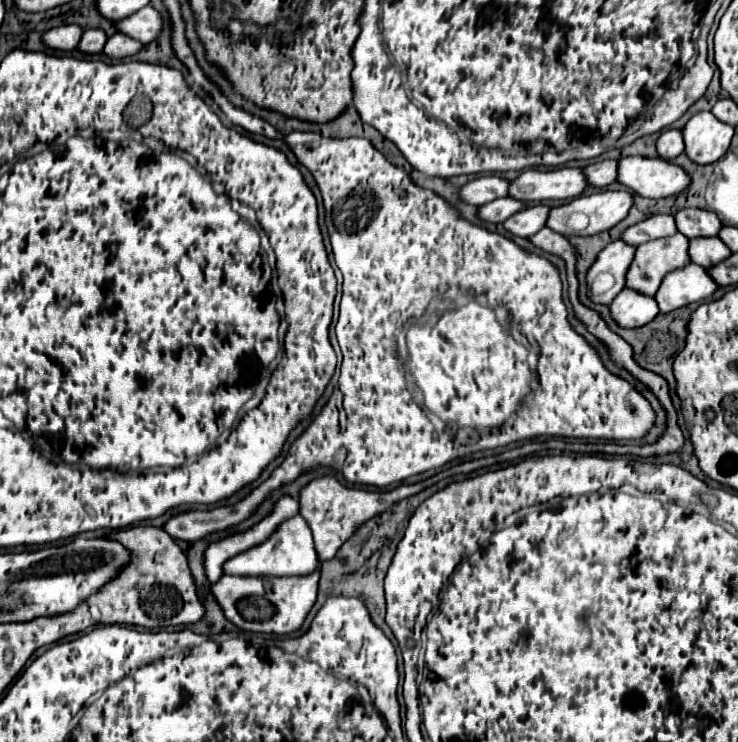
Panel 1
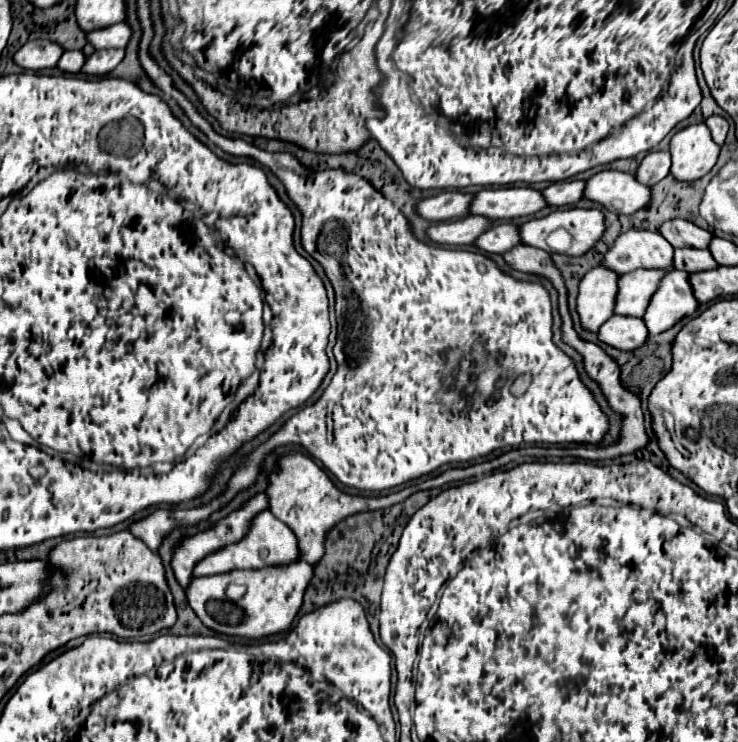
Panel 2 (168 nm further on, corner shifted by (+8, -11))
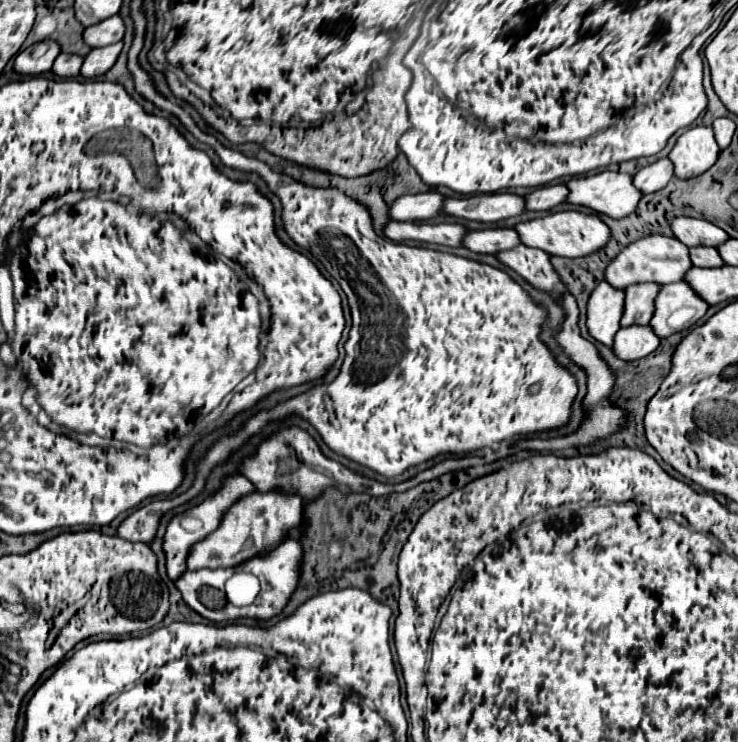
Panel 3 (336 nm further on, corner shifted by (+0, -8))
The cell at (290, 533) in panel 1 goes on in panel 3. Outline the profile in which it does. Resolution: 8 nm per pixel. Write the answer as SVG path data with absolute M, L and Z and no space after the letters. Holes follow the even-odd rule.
M270 489L266 493L252 491L240 497L224 515L216 531L206 535L202 541L190 547L186 569L196 571L202 567L208 569L224 569L234 567L256 553L260 553L266 545L278 543L282 533L290 533L302 523L302 497L298 493L286 493L282 489Z

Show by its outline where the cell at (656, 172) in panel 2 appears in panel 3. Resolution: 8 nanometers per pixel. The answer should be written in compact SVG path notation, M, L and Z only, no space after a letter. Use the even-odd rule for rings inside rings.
M658 159L656 163L652 163L652 165L644 167L644 169L640 169L640 171L634 175L632 183L634 183L634 187L636 187L640 193L644 193L644 195L654 193L654 191L660 191L662 187L668 185L668 181L670 181L672 175L674 175L674 169L672 169L672 167L674 167L674 165L672 165L670 159Z

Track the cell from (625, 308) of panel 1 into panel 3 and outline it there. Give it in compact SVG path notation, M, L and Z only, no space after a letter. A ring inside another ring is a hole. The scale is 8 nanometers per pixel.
M622 327L614 339L614 353L622 361L638 361L650 355L660 345L660 339L650 327Z

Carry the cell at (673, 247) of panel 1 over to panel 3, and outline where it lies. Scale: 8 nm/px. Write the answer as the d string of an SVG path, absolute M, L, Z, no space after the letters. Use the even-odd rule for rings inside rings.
M630 285L630 289L626 289L622 327L648 325L654 315L654 297L658 291L658 285Z

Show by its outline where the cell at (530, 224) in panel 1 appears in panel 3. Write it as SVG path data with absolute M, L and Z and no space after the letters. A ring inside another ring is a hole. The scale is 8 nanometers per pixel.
M514 229L468 231L462 239L462 245L472 253L486 253L486 255L496 255L500 251L516 247L518 243L520 243L520 237Z

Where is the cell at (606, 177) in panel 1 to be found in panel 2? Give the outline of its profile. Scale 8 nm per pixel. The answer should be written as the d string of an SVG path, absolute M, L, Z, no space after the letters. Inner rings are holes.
M562 180L550 184L546 190L542 190L546 202L550 206L566 206L566 204L576 204L584 196L586 182L584 180Z

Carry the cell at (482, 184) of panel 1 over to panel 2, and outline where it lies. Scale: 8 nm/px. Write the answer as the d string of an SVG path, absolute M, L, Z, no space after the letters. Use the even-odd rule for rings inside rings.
M440 192L432 198L422 200L418 204L418 212L426 220L434 222L446 222L450 218L464 218L470 214L474 194L464 194L464 192Z

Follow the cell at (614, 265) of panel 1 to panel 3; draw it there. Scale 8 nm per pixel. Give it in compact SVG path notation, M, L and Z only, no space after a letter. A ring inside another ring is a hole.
M606 281L598 283L588 301L588 331L606 347L612 347L614 335L620 329L624 309L624 293Z

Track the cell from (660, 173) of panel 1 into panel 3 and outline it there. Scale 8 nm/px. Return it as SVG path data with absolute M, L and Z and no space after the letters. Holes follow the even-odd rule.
M602 171L596 175L570 179L566 187L568 203L588 207L594 213L602 213L612 219L622 219L634 213L642 197L642 193L634 189L630 175L614 171Z

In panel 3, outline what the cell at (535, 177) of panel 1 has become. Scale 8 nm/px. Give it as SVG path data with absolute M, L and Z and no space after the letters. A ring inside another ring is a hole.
M484 193L474 195L466 199L444 199L442 213L456 217L456 219L468 219L468 221L480 221L480 223L496 223L508 217L516 217L524 211L524 197L512 195L512 193Z

